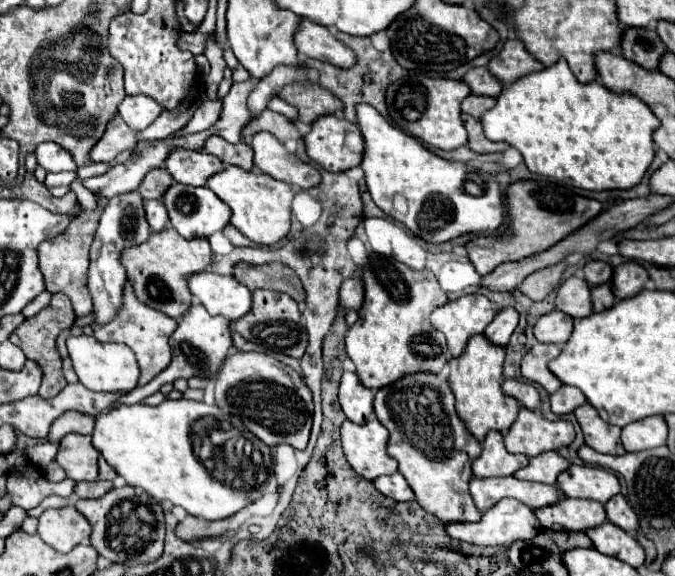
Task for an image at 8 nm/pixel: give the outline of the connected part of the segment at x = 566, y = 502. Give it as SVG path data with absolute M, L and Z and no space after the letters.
M564 497L552 507L536 509L536 517L544 529L586 533L588 529L594 529L606 521L606 511L600 503Z

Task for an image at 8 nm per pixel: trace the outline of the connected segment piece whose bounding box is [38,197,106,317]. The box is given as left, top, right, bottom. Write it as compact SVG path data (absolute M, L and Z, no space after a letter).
M98 197L100 205L96 211L88 211L84 209L78 217L72 219L70 227L60 233L56 237L56 241L44 241L38 247L38 259L40 259L40 271L44 275L44 285L46 291L50 293L64 293L70 301L72 301L72 309L78 317L88 315L92 311L92 299L90 299L90 291L86 287L86 271L90 265L90 245L94 241L94 233L98 229L98 219L102 215L102 209L106 205L106 199Z

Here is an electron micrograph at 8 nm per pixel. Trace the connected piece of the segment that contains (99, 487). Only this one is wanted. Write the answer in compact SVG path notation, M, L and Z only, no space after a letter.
M82 481L82 483L76 483L74 487L74 493L80 497L80 499L96 499L96 497L102 497L104 493L108 493L112 489L112 483L110 481Z

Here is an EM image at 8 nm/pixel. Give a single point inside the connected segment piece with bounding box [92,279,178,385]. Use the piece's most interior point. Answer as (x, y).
(145, 331)

